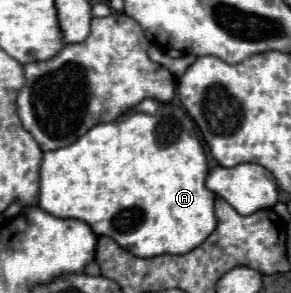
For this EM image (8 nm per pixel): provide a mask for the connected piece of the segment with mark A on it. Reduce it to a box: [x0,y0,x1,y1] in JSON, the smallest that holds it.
[38,103,216,257]

